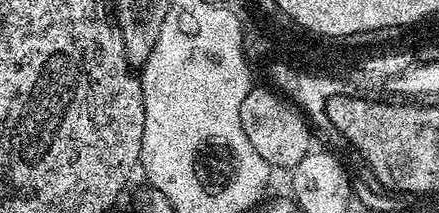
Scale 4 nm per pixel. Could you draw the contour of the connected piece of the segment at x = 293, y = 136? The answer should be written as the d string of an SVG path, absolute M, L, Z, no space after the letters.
M250 87L247 98L243 98L241 107L241 121L243 130L247 130L247 138L251 146L259 150L259 155L274 169L285 168L291 170L311 150L311 124L301 117L302 109L272 87L257 88Z

